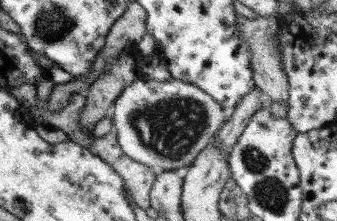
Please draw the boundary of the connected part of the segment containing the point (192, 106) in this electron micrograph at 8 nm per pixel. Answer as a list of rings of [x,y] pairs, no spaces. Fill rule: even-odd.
[[[171,78],[167,81],[136,79],[127,85],[110,109],[112,131],[121,150],[156,172],[191,165],[230,115],[202,89]]]

